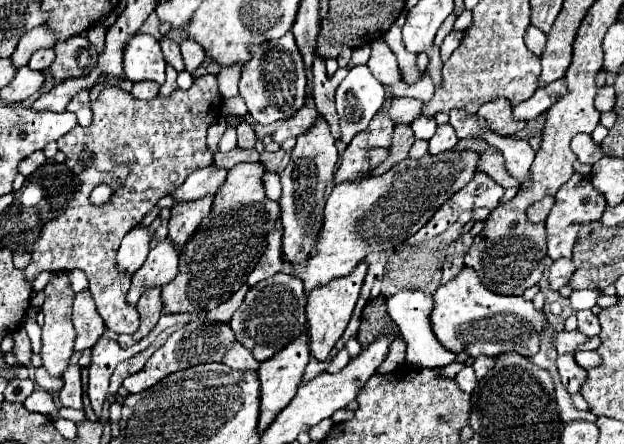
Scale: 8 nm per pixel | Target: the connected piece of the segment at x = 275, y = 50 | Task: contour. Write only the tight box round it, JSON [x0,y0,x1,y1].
[240,32,306,124]

